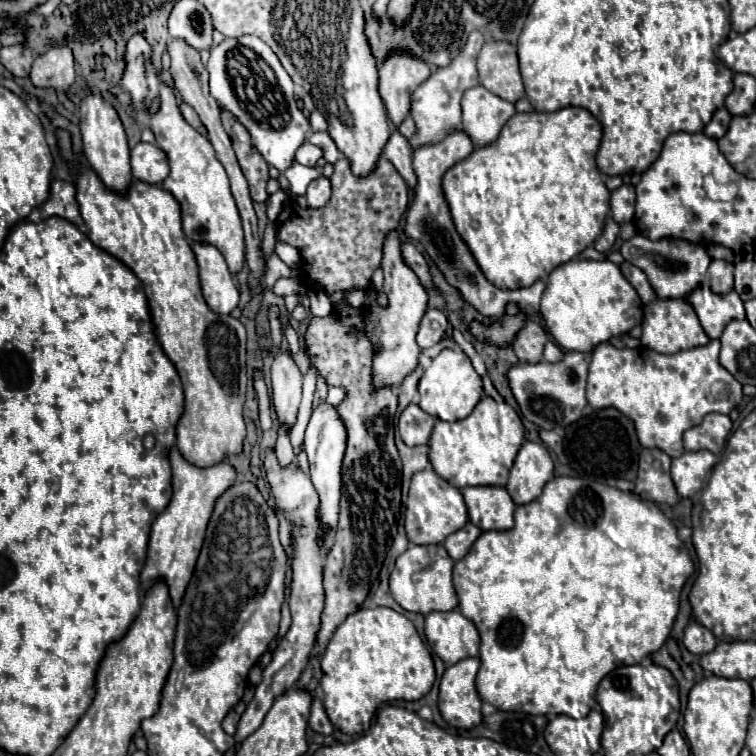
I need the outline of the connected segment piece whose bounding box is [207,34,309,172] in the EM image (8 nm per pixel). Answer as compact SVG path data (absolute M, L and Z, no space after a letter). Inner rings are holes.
M247 34L241 38L225 38L223 44L215 46L207 62L209 86L219 106L229 108L229 112L233 112L241 124L245 124L253 146L259 150L265 162L275 166L279 172L285 172L295 162L297 148L305 142L309 120L297 108L293 98L293 80L281 66L275 52L267 44L255 40L259 38ZM259 62L265 62L267 68L259 66Z

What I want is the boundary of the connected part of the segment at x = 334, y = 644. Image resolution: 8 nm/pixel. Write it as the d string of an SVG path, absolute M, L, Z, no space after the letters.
M381 606L359 608L357 612L353 612L329 640L320 665L323 668L321 688L323 688L325 712L333 722L333 726L345 734L367 732L379 704L393 700L419 700L431 690L435 682L433 658L425 648L421 636L417 634L415 626L411 624L411 620L407 620L403 614L391 608L381 608Z

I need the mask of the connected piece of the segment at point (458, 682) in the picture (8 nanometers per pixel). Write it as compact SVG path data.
M463 658L449 666L439 686L439 712L453 728L469 730L481 722L481 700L475 690L479 658Z

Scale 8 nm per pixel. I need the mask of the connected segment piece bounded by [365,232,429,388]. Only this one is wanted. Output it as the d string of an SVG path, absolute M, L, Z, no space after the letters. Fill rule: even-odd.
M391 232L389 238L385 240L381 268L385 272L383 292L387 294L389 304L385 308L383 306L369 308L369 312L365 314L365 334L375 348L375 356L371 364L373 388L395 388L417 368L421 348L415 336L419 332L419 322L429 308L427 306L429 298L427 298L427 290L421 286L415 272L401 260L397 232Z

